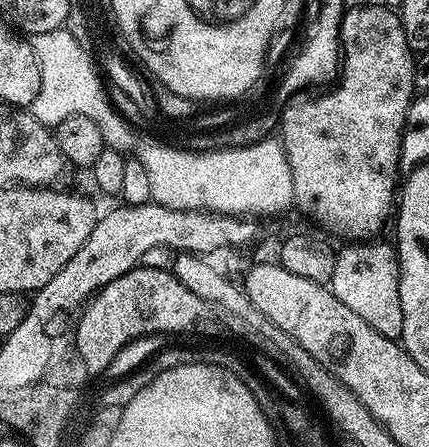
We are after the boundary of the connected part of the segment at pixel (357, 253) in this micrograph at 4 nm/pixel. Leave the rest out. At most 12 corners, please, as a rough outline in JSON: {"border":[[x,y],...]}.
{"border":[[339,247],[329,284],[377,333],[403,333],[399,253]]}

